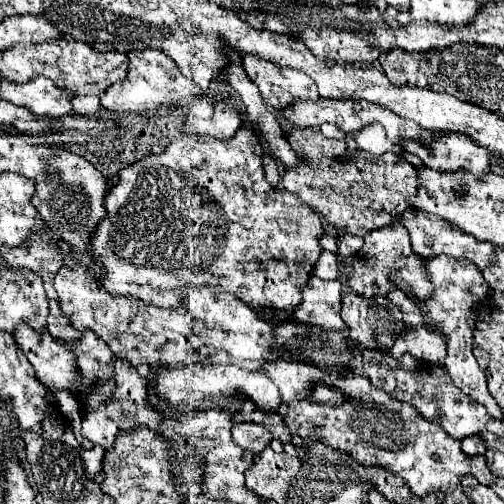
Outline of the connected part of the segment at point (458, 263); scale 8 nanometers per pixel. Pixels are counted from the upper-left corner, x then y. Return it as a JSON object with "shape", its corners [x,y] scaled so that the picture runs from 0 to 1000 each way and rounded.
{"shape":[[[857,510],[845,518],[849,550],[861,562],[861,581],[849,597],[833,597],[825,589],[813,589],[817,597],[833,601],[837,613],[849,617],[853,645],[873,645],[885,665],[889,681],[889,708],[885,708],[885,732],[909,772],[917,772],[925,784],[933,784],[940,796],[964,808],[964,815],[976,827],[996,827],[992,804],[984,804],[984,792],[976,780],[968,780],[968,768],[960,760],[960,740],[952,740],[952,728],[938,704],[938,657],[942,635],[952,625],[962,601],[976,585],[976,573],[960,554],[952,534],[937,526],[937,518],[921,514],[897,514],[897,510]]]}

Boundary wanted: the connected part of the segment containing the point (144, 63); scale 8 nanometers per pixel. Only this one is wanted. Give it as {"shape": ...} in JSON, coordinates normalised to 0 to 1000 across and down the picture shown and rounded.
{"shape":[[[306,97],[258,101],[254,117],[258,117],[254,153],[246,161],[218,169],[198,192],[198,204],[206,216],[226,224],[290,220],[290,216],[310,216],[325,204],[353,204],[393,188],[393,169],[381,157],[373,157],[361,145],[361,137],[325,101],[306,101]]]}

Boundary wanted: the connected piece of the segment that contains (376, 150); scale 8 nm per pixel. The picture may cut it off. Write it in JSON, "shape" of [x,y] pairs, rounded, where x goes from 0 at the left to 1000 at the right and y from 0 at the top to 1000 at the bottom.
{"shape":[[[730,248],[718,260],[710,260],[702,272],[706,272],[710,292],[738,308],[762,308],[766,300],[782,300],[782,304],[794,300],[794,292],[786,292],[770,280],[758,248]]]}

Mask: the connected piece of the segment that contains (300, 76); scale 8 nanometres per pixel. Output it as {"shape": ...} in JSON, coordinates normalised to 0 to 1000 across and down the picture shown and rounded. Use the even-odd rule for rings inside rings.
{"shape":[[[484,113],[480,133],[512,169],[532,212],[563,216],[591,198],[635,196],[623,161],[591,139],[540,129],[516,113]]]}

